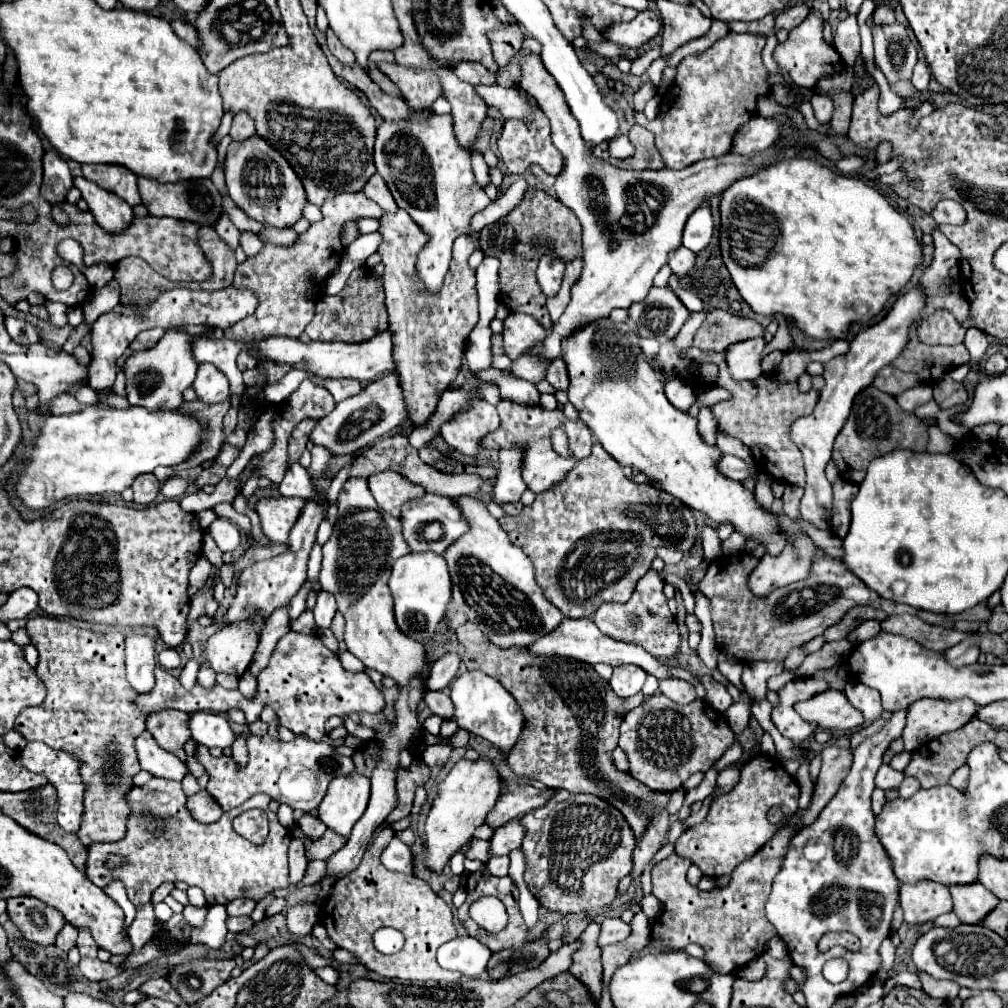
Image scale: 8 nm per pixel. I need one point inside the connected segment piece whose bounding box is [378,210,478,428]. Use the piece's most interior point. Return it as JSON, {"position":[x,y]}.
{"position":[430,330]}

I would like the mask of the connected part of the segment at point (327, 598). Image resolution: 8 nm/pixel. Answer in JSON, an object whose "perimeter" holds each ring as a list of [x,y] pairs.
{"perimeter":[[[320,592],[316,608],[314,608],[316,626],[318,628],[328,628],[332,618],[334,618],[334,614],[336,614],[336,600],[334,600],[334,596],[328,594],[328,592]]]}

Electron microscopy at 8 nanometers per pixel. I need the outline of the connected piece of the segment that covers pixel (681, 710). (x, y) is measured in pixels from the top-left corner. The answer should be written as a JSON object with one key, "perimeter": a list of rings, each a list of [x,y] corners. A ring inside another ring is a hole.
{"perimeter":[[[662,694],[646,698],[620,726],[620,748],[628,756],[632,778],[656,792],[674,792],[694,772],[708,772],[732,744],[734,734],[722,712],[698,700],[680,706]]]}

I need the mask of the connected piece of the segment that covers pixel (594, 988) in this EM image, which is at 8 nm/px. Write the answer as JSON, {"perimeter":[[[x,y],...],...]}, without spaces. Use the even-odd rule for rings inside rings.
{"perimeter":[[[590,922],[586,932],[582,934],[582,948],[574,954],[574,964],[570,972],[592,992],[594,1002],[598,1004],[600,994],[602,994],[602,962],[600,962],[600,946],[598,946],[598,934],[600,934],[600,924]]]}

